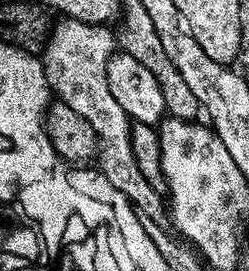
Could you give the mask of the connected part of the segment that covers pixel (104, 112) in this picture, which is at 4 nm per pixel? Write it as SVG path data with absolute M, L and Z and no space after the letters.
M67 16L62 20L63 22L57 23L55 21L53 23L44 51L45 72L50 88L61 102L68 104L68 108L72 108L72 112L84 116L84 120L88 120L88 124L92 124L98 137L100 153L97 155L96 163L98 162L99 168L102 169L99 170L101 177L106 178L108 184L112 184L112 188L120 191L142 218L151 218L157 222L165 223L168 218L167 203L164 201L163 195L158 194L156 188L152 188L152 184L148 184L148 180L144 180L144 175L140 173L140 167L136 165L136 156L132 156L132 140L130 139L132 120L124 112L124 108L120 108L120 104L116 104L116 99L112 97L112 92L108 88L106 69L110 57L116 53L115 31L113 34L109 25L84 23Z

